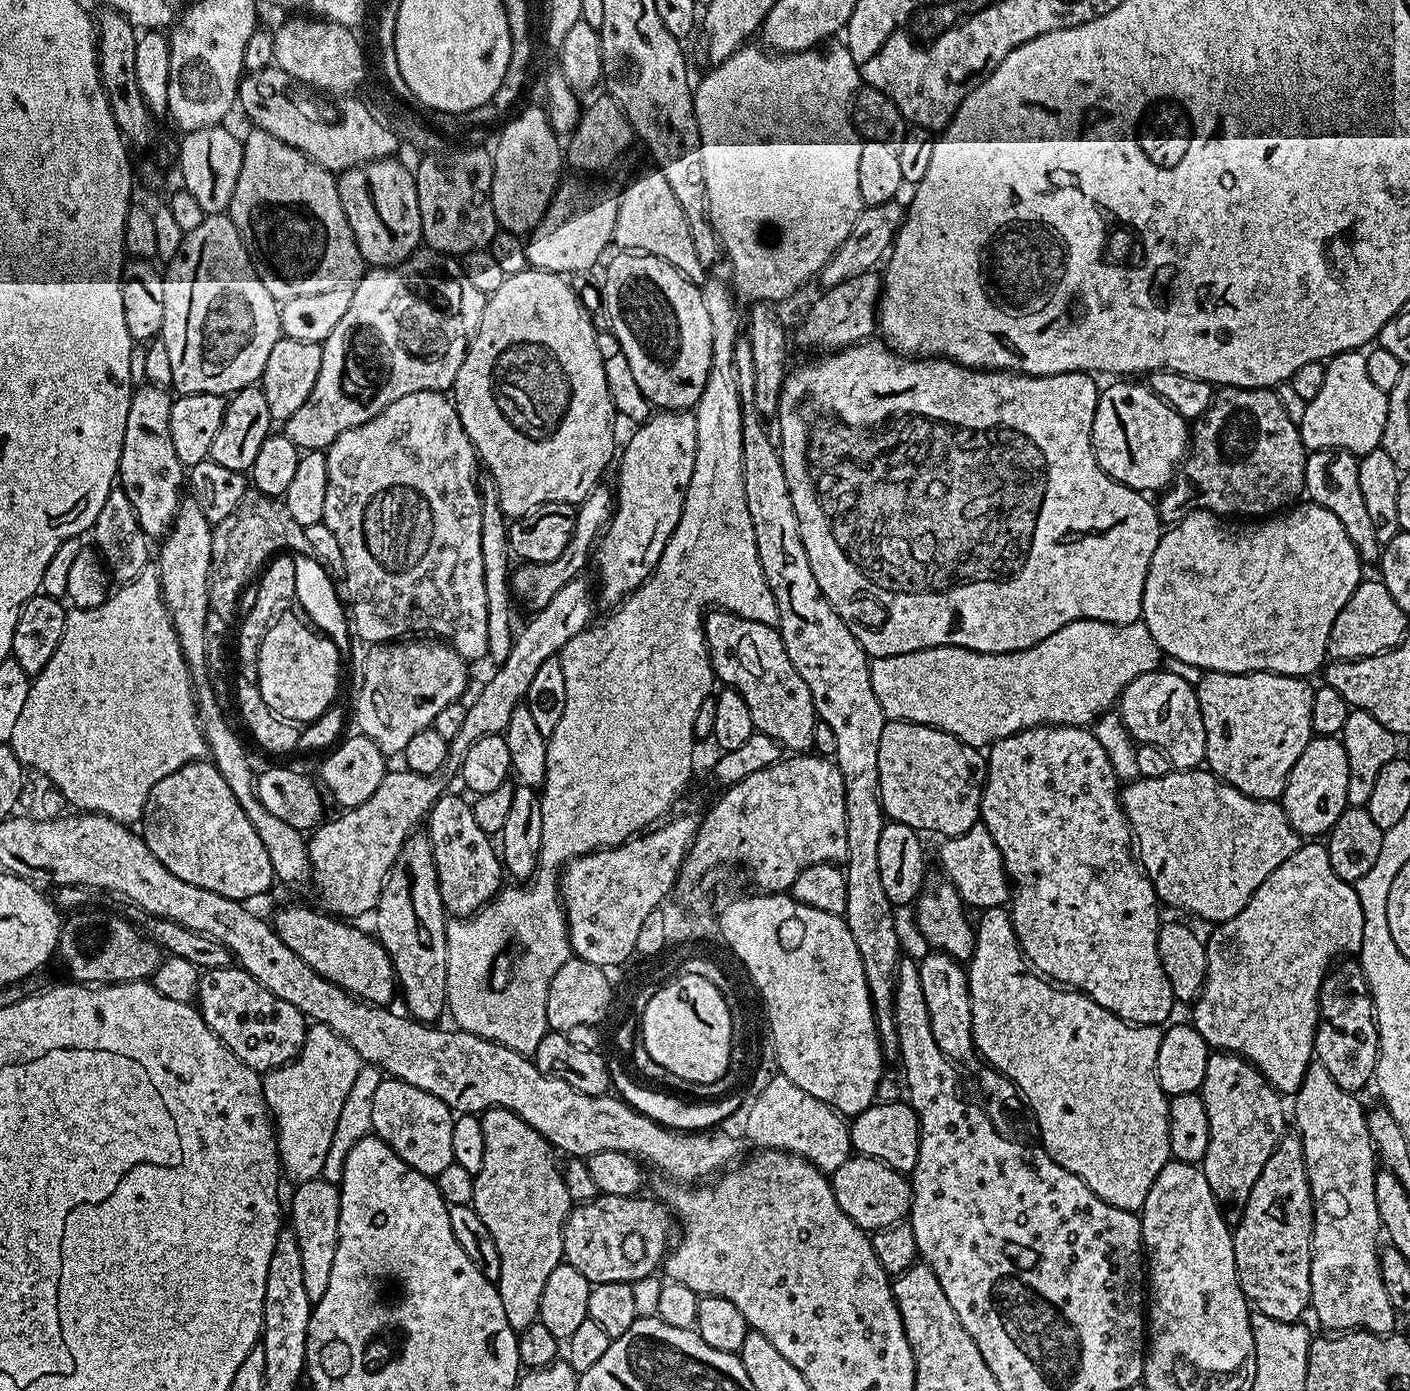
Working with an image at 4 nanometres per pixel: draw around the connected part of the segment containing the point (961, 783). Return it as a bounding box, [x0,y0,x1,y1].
[878,720,986,837]

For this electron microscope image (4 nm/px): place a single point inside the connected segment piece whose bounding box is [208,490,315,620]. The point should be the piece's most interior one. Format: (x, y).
(241, 545)

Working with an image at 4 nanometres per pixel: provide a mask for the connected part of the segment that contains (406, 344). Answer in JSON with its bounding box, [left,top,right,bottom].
[284,254,470,451]

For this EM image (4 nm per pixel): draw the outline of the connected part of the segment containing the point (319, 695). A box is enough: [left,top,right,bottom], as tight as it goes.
[255,615,342,722]

